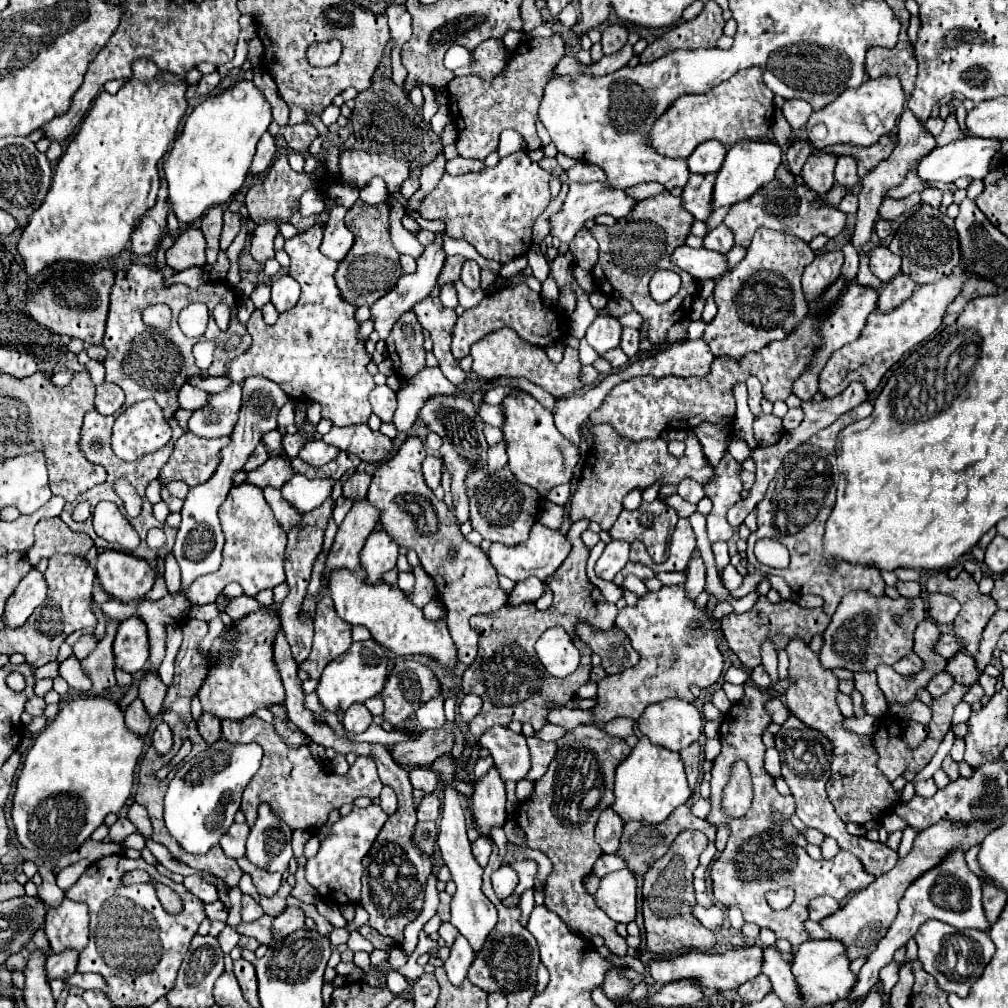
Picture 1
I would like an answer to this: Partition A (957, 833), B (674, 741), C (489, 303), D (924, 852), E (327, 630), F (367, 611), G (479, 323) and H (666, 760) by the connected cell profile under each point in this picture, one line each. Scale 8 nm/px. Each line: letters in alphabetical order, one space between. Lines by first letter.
A D
B
C G
E
F
H

